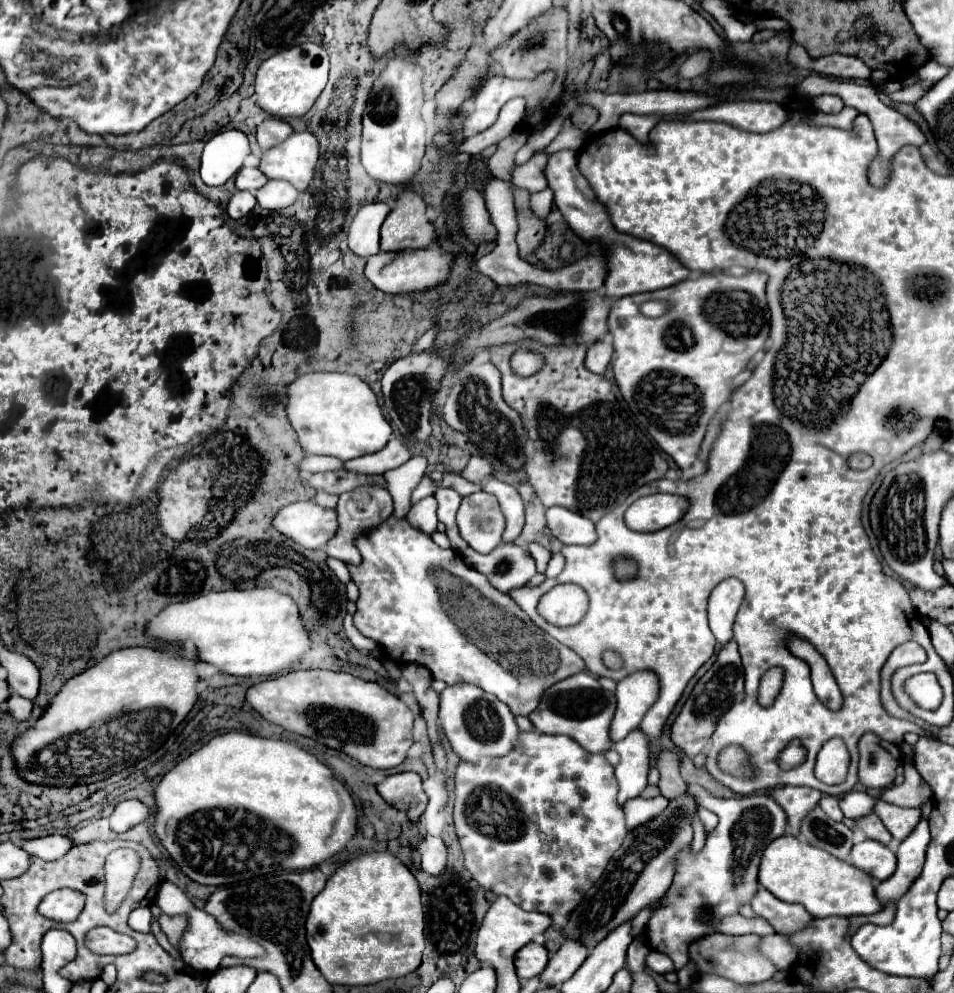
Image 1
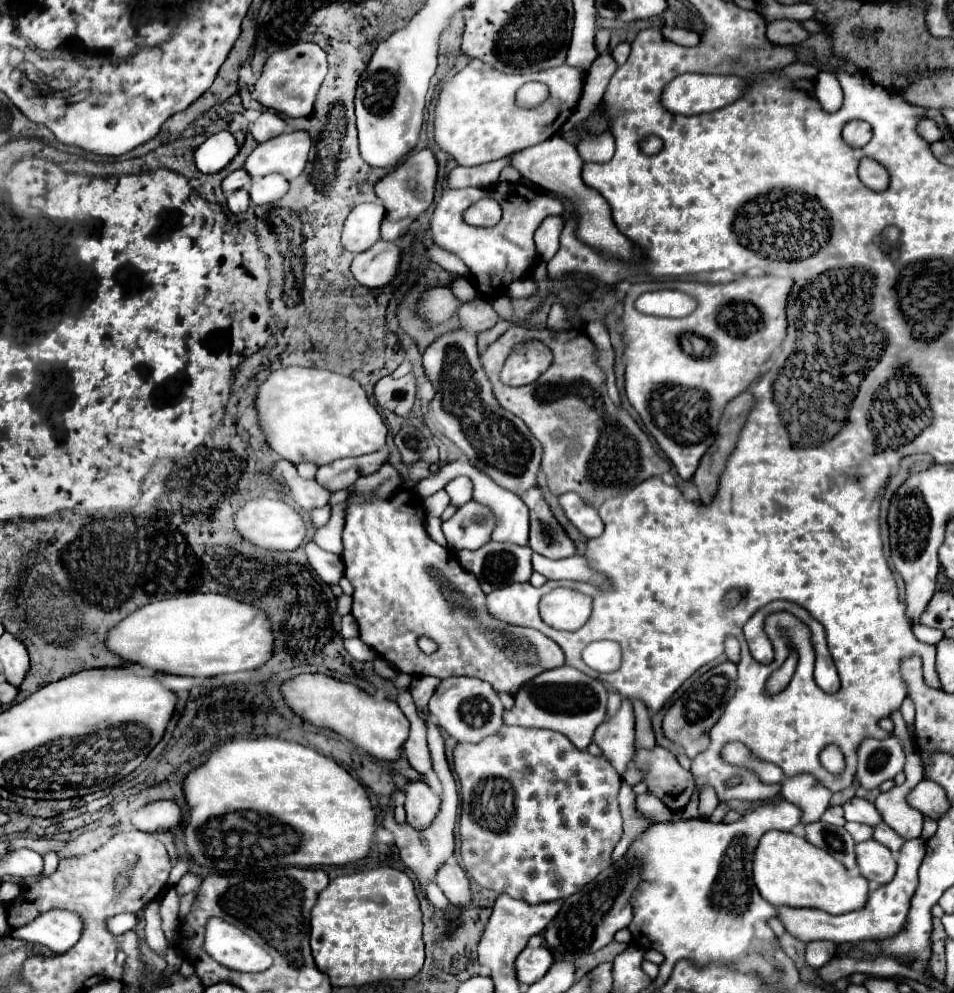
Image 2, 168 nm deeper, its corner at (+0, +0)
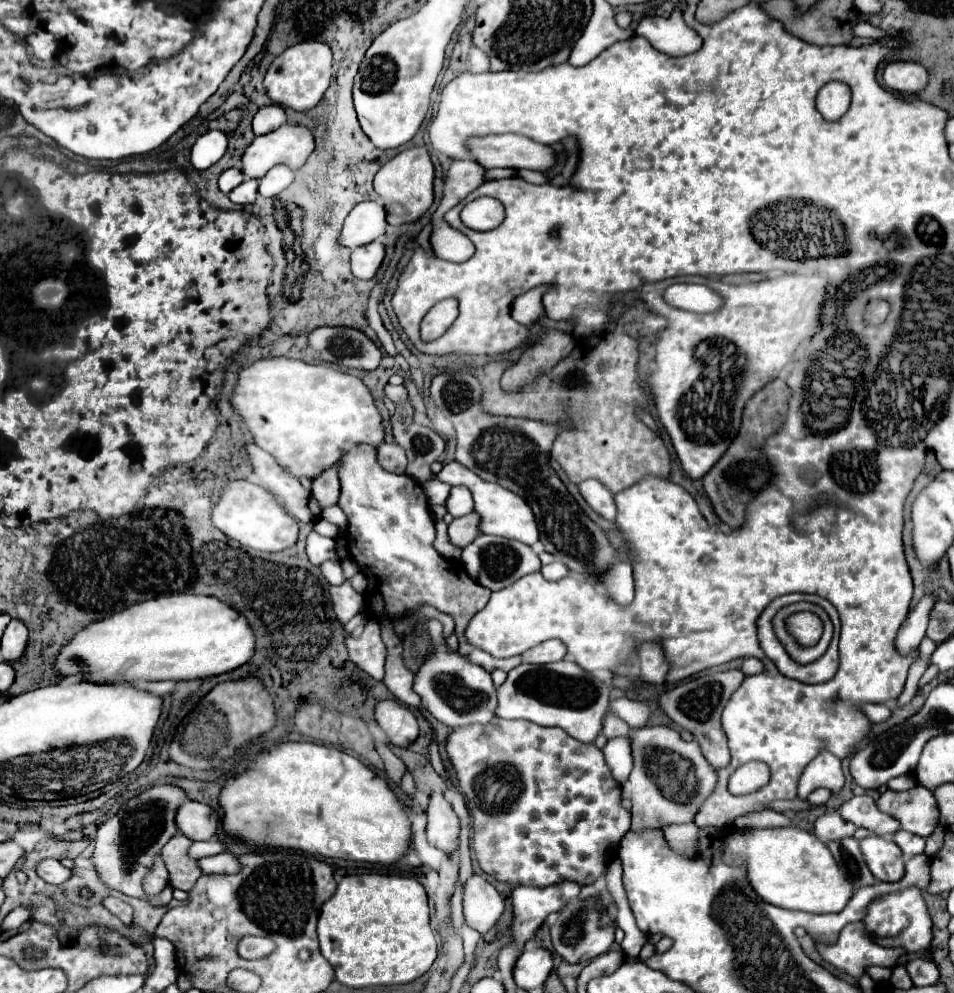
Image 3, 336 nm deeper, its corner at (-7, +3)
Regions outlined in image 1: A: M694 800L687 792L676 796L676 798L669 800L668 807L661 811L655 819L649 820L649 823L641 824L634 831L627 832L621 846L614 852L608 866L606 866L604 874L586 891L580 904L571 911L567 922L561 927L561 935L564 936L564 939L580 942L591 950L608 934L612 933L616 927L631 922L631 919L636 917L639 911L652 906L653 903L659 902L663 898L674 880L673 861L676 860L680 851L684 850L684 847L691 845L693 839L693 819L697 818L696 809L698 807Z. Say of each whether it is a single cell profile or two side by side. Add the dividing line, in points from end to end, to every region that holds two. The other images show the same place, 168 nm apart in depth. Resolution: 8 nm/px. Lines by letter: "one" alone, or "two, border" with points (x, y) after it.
A: one

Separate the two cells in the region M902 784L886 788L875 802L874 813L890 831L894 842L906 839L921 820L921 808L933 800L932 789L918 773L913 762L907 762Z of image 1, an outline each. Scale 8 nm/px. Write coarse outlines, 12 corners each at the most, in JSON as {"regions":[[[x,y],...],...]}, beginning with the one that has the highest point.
{"regions":[[[907,762],[902,784],[892,784],[881,800],[902,808],[922,808],[932,789]],[[881,799],[873,812],[896,843],[921,820],[921,808],[902,808]]]}

